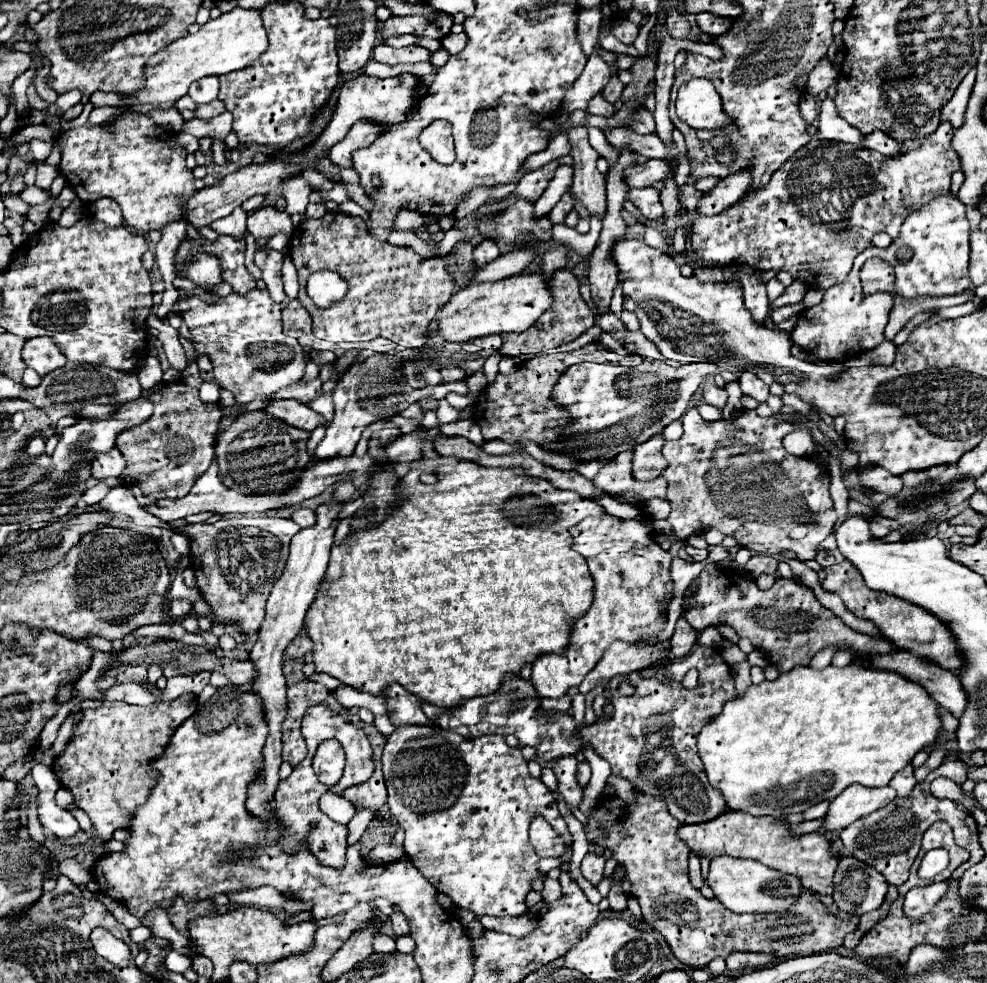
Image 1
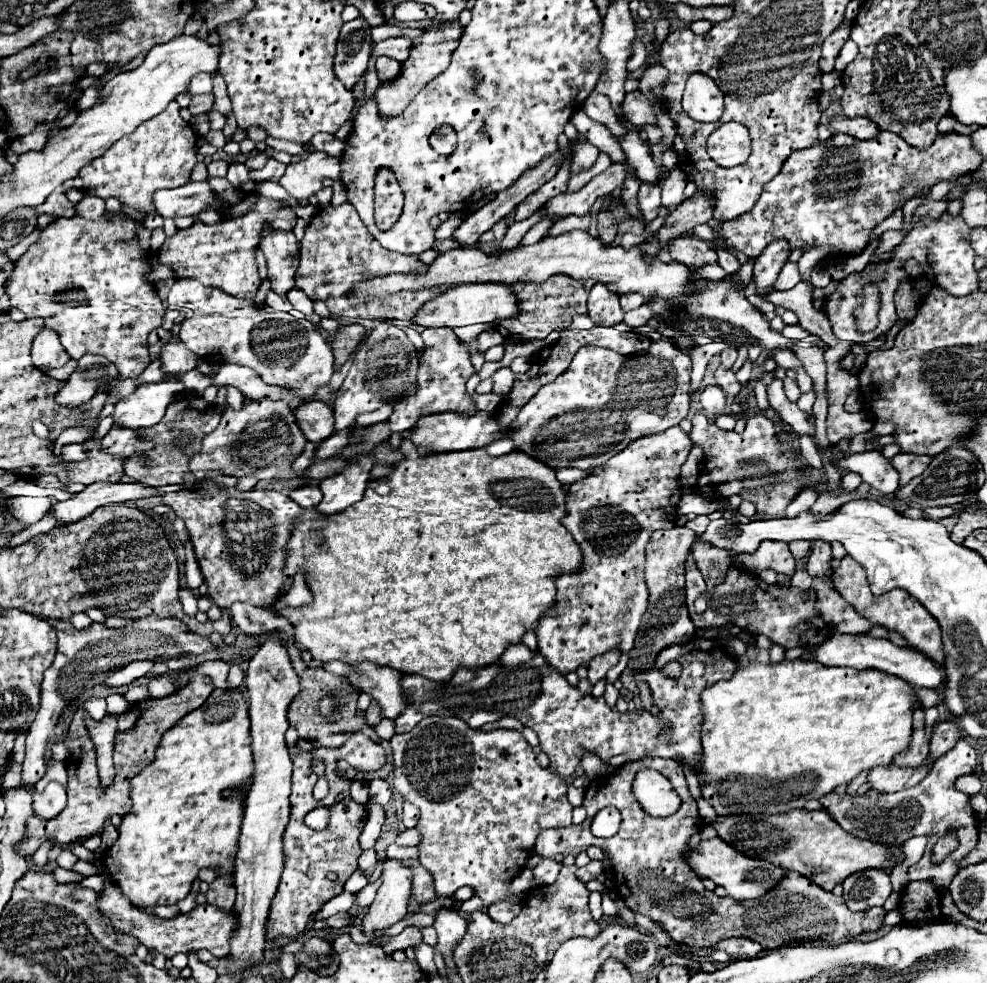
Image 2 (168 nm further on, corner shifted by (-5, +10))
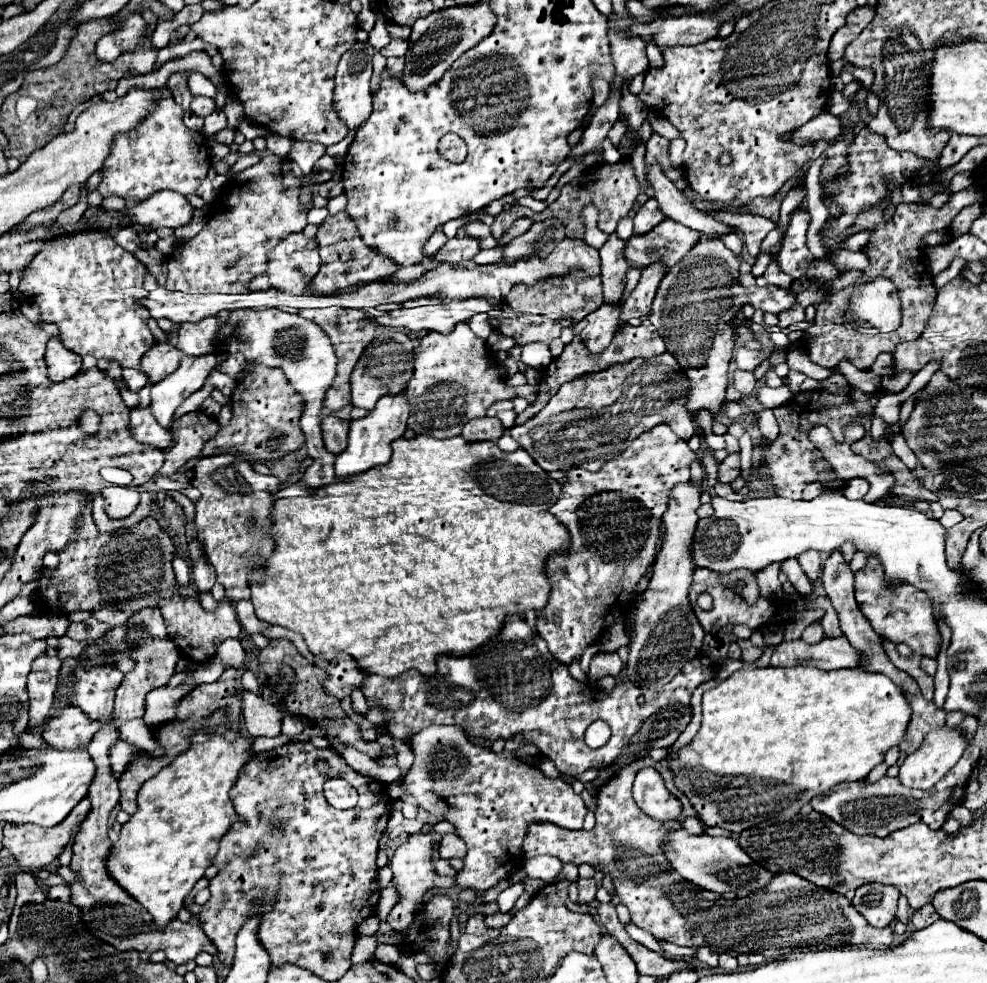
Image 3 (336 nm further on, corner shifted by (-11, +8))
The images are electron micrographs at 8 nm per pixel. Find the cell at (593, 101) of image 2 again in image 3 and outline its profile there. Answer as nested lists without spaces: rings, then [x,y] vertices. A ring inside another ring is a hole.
[[[595,80],[593,92],[595,92],[595,96],[593,96],[593,106],[595,106],[595,108],[601,108],[601,106],[607,102],[607,96],[611,94],[611,84],[609,84],[607,80]]]

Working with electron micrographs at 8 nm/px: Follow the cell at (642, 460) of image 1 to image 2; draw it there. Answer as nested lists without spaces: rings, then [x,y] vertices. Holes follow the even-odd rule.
[[[673,426],[663,434],[651,434],[633,440],[625,450],[615,454],[603,466],[593,468],[587,478],[571,484],[565,498],[565,516],[561,518],[561,522],[571,532],[575,542],[581,546],[583,564],[577,574],[557,576],[555,606],[541,614],[535,628],[539,652],[563,676],[575,672],[579,664],[589,664],[595,656],[607,650],[625,648],[625,652],[629,652],[633,648],[635,634],[639,630],[641,616],[647,610],[647,596],[649,596],[643,578],[645,546],[653,530],[675,526],[677,504],[683,494],[679,484],[679,474],[691,448],[693,444],[689,436],[679,426]]]

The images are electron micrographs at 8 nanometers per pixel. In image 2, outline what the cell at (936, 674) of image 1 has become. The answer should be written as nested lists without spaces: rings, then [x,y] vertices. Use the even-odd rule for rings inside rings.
[[[831,632],[825,642],[815,650],[815,660],[823,666],[849,666],[857,670],[881,670],[893,676],[903,678],[911,686],[923,686],[923,688],[939,688],[943,684],[943,672],[937,668],[929,658],[925,658],[921,652],[911,648],[899,648],[891,644],[889,640],[879,640],[871,636],[849,636],[841,632]]]

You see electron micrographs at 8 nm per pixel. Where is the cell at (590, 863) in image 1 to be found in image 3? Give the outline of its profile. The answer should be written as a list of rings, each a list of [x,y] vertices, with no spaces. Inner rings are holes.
[[[579,878],[577,886],[579,886],[579,902],[591,902],[595,898],[597,892],[595,878]]]

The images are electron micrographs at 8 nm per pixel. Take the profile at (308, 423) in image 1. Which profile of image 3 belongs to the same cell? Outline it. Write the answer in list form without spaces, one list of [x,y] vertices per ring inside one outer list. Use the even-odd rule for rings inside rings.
[[[325,416],[321,422],[321,430],[323,430],[323,442],[325,448],[329,448],[333,454],[343,452],[343,448],[347,446],[347,432],[349,432],[349,422],[347,420],[339,420],[337,416]]]

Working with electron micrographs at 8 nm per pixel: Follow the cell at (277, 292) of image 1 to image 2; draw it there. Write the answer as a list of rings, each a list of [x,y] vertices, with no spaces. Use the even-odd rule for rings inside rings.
[[[269,232],[261,244],[261,252],[267,260],[269,282],[275,294],[287,296],[287,292],[295,286],[295,274],[299,266],[299,242],[293,232]]]

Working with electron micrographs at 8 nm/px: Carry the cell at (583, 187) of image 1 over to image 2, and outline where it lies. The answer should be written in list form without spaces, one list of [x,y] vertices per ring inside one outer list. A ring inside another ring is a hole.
[[[601,210],[597,218],[599,218],[597,220],[599,240],[603,246],[611,246],[615,242],[615,236],[617,236],[617,222],[615,222],[611,210]]]

